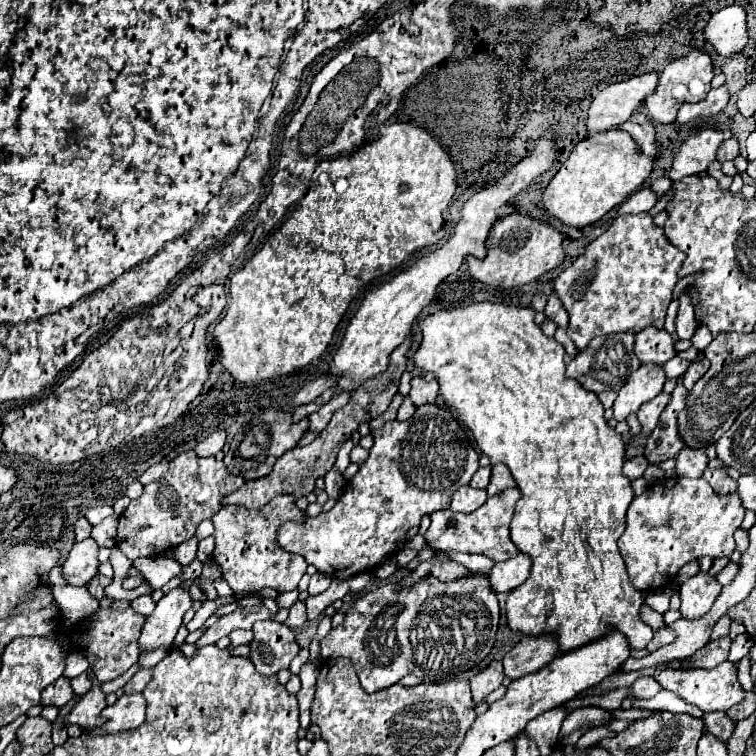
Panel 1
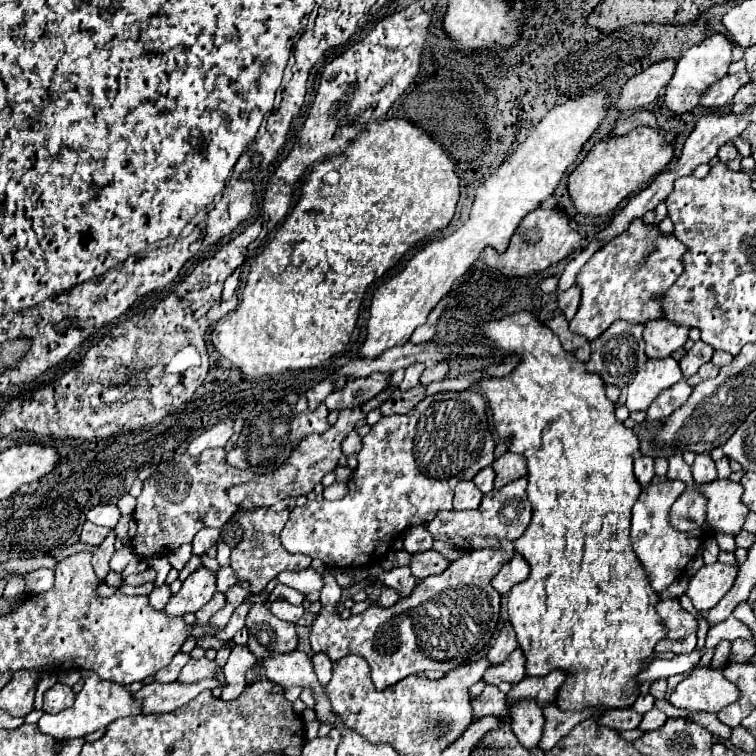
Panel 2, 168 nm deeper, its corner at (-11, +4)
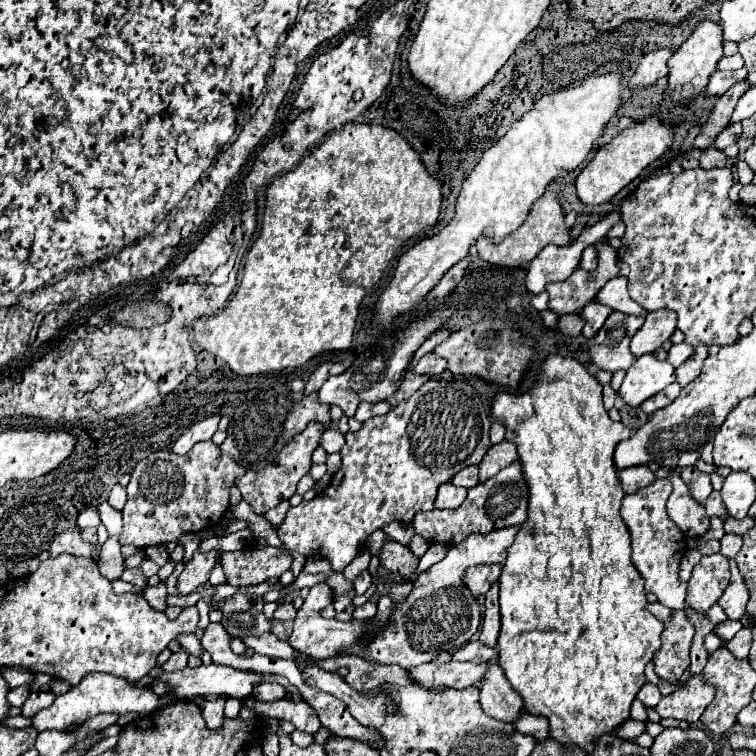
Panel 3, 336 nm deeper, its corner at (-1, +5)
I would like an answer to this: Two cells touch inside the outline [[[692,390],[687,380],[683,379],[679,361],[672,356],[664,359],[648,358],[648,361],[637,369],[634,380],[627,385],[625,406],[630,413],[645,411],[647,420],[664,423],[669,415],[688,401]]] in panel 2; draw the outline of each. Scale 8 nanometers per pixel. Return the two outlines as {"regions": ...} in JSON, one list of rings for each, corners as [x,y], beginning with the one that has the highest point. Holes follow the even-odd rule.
{"regions":[[[[668,357],[664,359],[648,358],[644,365],[639,366],[634,380],[627,385],[625,406],[630,413],[647,411],[648,407],[672,385],[683,378],[679,361]]],[[[682,378],[678,383],[672,385],[672,388],[660,392],[660,396],[645,411],[647,420],[664,423],[669,415],[688,401],[692,390],[687,380]]]]}

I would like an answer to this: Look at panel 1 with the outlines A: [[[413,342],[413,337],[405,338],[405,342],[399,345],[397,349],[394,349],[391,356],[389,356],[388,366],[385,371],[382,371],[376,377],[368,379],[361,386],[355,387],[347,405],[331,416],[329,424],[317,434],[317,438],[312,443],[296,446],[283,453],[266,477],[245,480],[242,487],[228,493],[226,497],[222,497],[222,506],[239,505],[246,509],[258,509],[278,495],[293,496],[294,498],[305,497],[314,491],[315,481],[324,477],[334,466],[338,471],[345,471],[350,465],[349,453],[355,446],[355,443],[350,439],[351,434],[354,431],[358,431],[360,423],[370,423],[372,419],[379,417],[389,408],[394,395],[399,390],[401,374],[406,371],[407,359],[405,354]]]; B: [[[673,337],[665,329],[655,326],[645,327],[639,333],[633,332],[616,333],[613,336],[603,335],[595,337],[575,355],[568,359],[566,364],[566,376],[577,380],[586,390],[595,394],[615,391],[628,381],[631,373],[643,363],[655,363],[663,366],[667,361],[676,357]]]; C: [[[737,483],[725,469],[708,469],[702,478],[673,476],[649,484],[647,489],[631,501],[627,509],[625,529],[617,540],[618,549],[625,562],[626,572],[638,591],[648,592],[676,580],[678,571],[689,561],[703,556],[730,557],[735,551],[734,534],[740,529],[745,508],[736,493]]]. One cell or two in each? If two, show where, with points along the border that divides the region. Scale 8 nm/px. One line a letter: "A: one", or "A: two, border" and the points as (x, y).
A: two, border (349, 437), (338, 448), (334, 465)
B: two, border (635, 334), (633, 351), (641, 364)
C: two, border (702, 478), (719, 493), (735, 492)

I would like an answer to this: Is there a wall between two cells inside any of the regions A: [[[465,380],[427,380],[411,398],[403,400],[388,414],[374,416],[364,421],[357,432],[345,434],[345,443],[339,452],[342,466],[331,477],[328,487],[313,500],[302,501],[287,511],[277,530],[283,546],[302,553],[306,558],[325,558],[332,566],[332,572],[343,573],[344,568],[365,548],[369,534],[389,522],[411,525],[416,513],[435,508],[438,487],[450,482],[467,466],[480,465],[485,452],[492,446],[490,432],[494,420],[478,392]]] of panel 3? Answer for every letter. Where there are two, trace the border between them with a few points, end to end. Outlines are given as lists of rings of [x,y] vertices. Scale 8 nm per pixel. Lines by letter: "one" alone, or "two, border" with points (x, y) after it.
A: one

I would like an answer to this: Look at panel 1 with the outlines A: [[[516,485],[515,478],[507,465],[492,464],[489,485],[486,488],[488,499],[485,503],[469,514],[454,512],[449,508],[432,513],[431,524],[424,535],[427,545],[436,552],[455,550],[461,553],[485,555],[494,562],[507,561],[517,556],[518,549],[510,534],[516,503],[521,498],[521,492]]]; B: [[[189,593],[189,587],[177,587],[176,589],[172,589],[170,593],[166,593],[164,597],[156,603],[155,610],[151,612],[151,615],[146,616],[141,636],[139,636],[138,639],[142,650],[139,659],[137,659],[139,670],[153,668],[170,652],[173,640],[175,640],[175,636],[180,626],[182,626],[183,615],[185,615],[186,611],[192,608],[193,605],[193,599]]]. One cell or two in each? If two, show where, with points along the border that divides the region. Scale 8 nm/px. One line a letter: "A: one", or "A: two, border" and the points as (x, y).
A: two, border (515, 487), (512, 486), (488, 496)
B: two, border (169, 648), (159, 646), (151, 651), (142, 651)

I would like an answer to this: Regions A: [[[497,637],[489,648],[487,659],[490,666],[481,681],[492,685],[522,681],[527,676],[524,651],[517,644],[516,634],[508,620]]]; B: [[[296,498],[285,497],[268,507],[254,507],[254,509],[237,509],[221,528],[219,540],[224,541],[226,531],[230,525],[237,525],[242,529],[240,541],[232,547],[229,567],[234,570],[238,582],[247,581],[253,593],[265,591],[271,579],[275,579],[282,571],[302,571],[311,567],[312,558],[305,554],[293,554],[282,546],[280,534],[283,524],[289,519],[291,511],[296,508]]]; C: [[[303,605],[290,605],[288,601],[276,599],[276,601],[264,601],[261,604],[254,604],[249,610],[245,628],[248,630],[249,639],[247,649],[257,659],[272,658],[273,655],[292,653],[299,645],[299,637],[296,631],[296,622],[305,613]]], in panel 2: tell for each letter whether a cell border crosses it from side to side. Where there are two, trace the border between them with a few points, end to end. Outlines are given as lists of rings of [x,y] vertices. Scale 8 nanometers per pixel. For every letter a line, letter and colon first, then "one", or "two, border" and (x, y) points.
A: two, border (518, 646), (499, 664), (490, 666)
B: one
C: two, border (261, 604), (275, 616), (295, 624)

